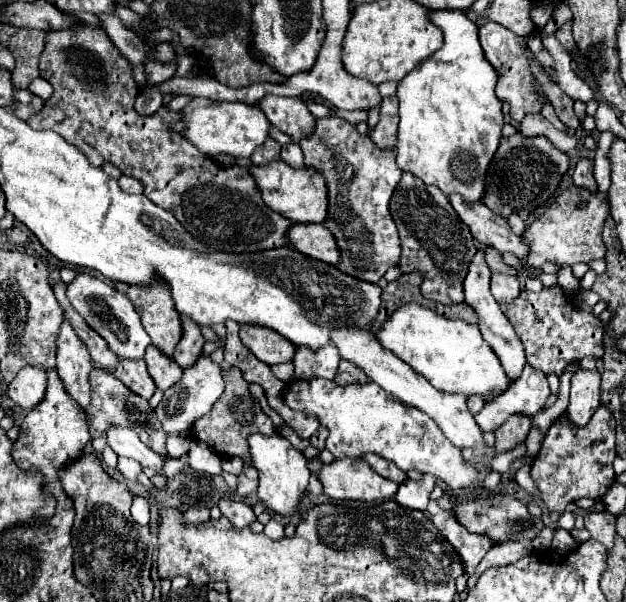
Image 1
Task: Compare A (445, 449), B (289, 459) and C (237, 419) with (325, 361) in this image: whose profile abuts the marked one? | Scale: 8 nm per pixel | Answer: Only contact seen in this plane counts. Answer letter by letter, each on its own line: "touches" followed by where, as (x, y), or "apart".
A: touches (314, 377)
B: apart
C: apart

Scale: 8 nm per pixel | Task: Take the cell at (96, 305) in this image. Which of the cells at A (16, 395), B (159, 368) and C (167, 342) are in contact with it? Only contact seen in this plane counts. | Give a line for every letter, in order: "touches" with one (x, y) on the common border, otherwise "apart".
A: apart
B: touches (146, 349)
C: touches (135, 309)

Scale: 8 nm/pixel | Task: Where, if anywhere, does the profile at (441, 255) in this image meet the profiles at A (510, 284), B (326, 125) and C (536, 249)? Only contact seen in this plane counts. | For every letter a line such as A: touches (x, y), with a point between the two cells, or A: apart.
A: apart
B: touches (394, 221)
C: apart

